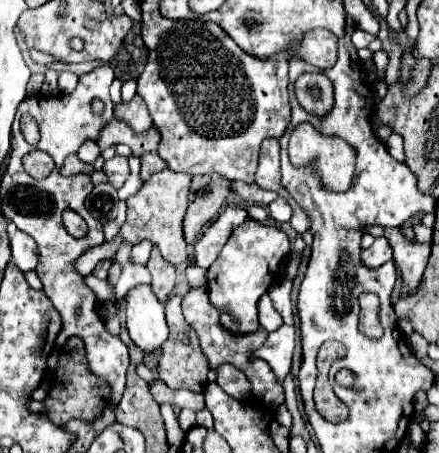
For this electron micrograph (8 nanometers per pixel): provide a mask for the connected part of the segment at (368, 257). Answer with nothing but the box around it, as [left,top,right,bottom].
[363,237,393,267]

